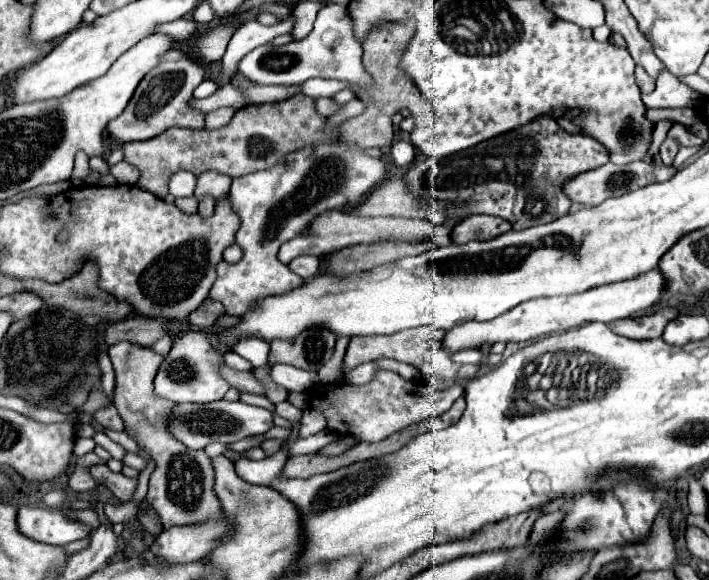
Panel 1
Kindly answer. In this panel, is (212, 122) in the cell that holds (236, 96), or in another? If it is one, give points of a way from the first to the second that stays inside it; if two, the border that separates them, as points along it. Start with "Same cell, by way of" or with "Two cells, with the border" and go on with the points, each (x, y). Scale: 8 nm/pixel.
Two cells, with the border (206, 115), (209, 112), (218, 110), (219, 108), (234, 108), (236, 111)

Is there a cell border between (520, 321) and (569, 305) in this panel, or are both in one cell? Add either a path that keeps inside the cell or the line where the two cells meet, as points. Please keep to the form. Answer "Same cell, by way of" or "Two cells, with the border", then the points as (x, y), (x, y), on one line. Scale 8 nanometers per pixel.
Same cell, by way of (545, 316)

